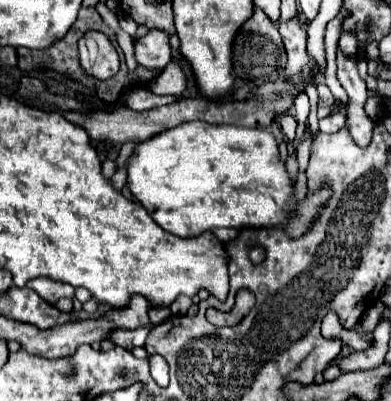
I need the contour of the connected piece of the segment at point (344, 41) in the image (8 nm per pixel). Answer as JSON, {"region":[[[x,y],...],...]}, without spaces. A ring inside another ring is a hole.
{"region":[[[342,34],[338,41],[338,46],[346,56],[357,54],[358,40],[354,34]]]}

